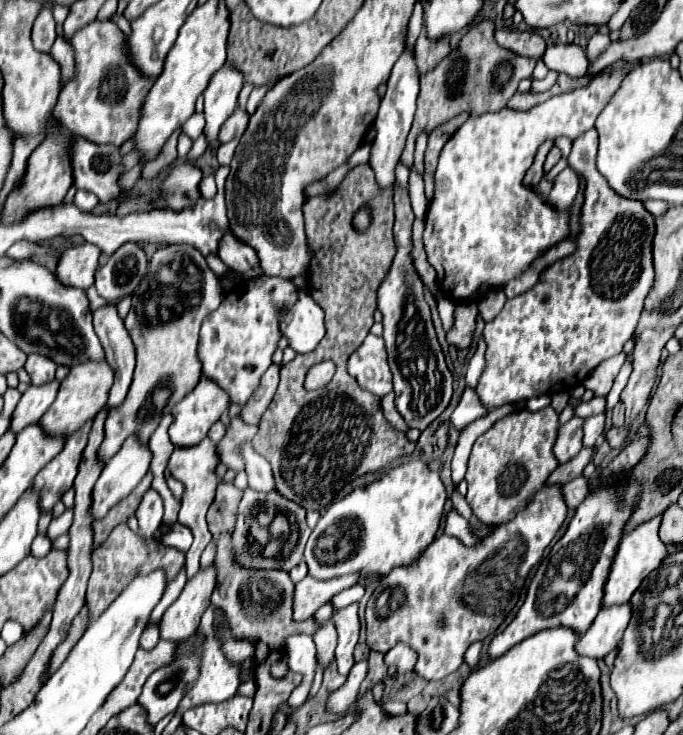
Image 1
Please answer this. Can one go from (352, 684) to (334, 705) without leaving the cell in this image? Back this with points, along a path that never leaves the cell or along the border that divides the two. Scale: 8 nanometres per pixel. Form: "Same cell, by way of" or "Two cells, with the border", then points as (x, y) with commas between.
Same cell, by way of (345, 694)

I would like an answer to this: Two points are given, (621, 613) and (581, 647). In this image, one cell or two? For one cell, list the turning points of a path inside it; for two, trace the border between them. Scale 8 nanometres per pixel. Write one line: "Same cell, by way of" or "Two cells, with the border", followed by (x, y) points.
Same cell, by way of (594, 635)

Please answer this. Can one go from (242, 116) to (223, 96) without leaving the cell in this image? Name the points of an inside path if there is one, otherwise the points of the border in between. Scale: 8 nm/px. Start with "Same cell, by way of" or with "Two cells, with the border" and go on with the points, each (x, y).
Two cells, with the border (219, 142), (219, 134), (224, 123), (238, 108)

